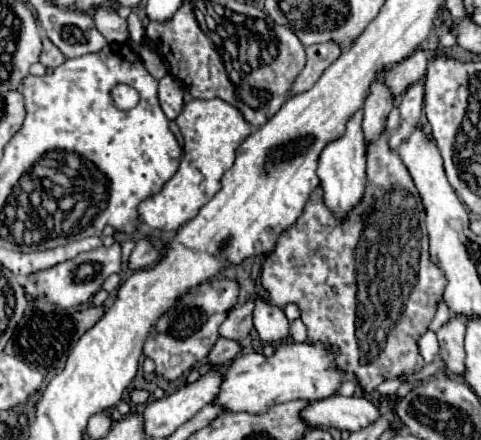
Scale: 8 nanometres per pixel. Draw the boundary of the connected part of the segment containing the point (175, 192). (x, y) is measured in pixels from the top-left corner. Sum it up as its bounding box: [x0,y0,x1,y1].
[139,100,251,230]

